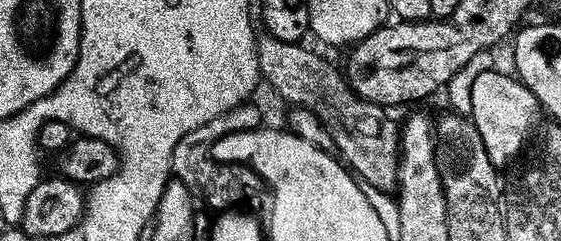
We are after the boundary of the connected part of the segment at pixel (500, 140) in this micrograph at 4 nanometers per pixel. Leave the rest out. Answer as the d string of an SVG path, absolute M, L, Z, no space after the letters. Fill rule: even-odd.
M491 68L480 72L472 83L472 112L469 117L476 132L480 132L488 160L492 160L494 166L505 167L505 162L512 161L521 152L530 129L538 122L538 114L540 107L536 96L513 73L501 74L498 68Z

